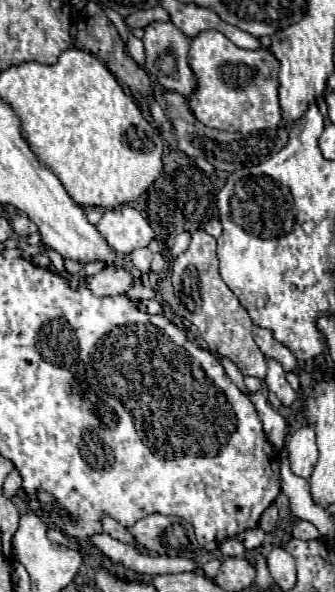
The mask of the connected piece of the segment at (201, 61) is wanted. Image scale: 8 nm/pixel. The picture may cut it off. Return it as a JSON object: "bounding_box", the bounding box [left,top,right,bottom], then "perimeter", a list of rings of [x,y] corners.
{"bounding_box":[186,31,282,135],"perimeter":[[[202,31],[190,43],[188,61],[198,87],[190,97],[186,97],[186,101],[192,115],[196,115],[202,125],[244,135],[278,127],[282,119],[276,97],[280,63],[268,49],[246,51],[236,47],[220,31]]]}

